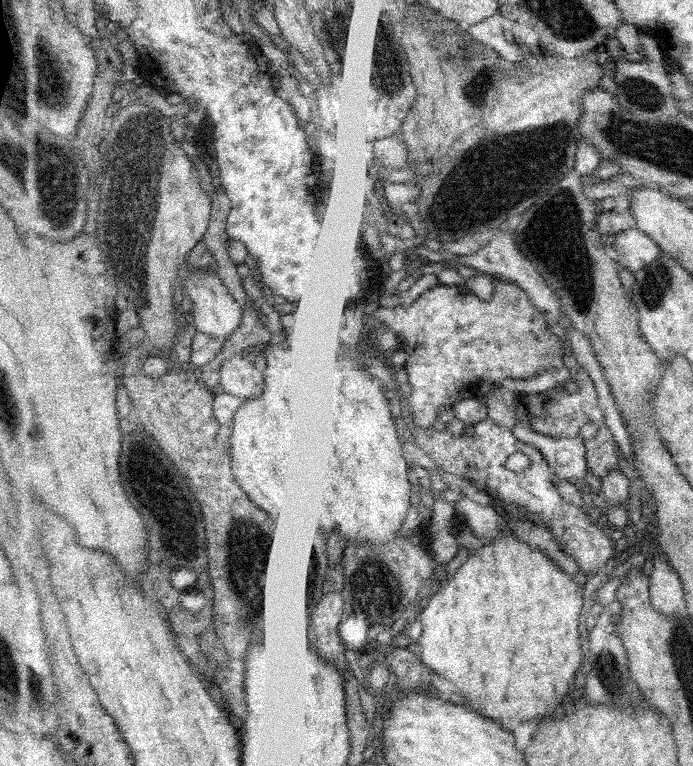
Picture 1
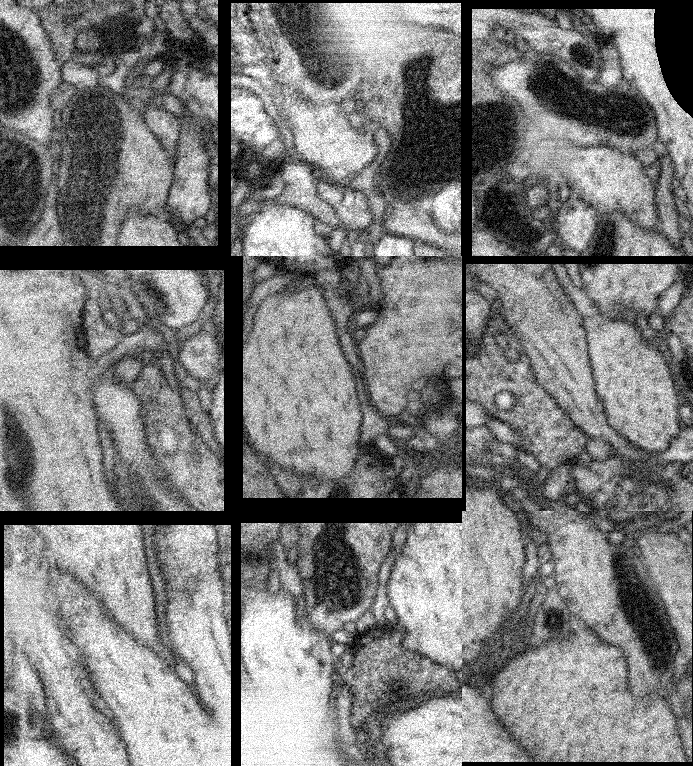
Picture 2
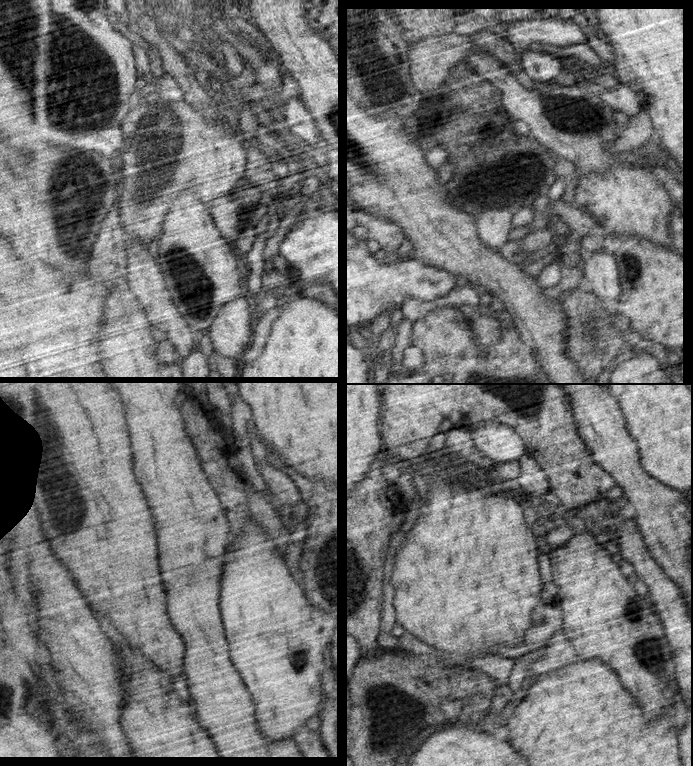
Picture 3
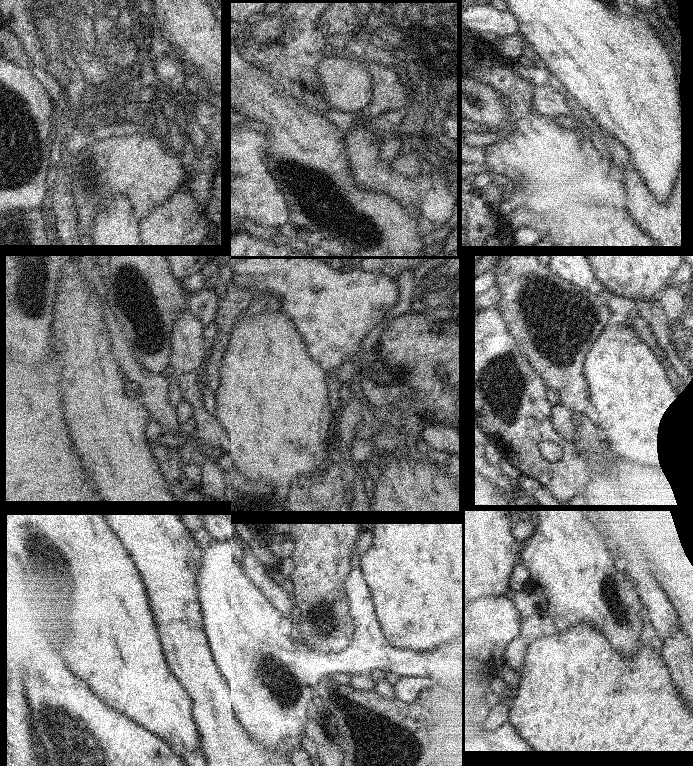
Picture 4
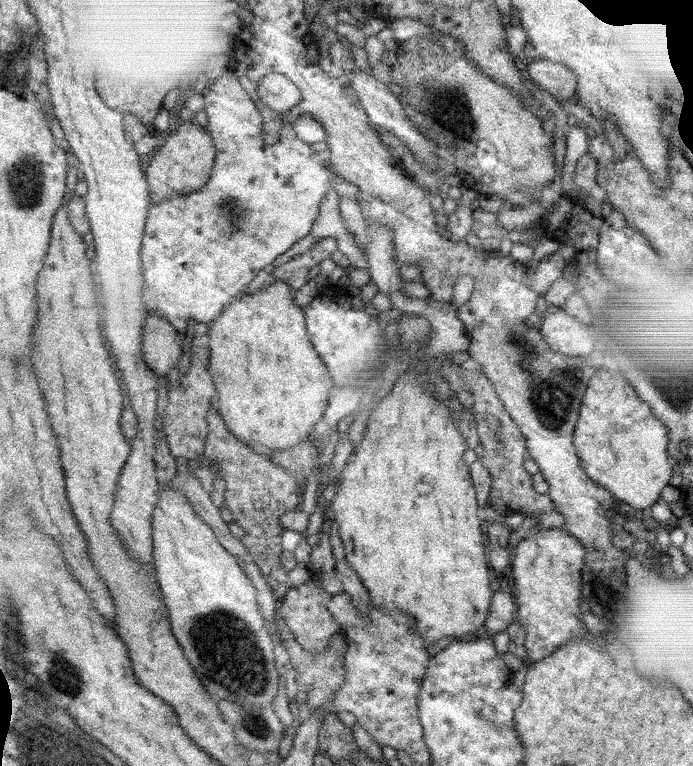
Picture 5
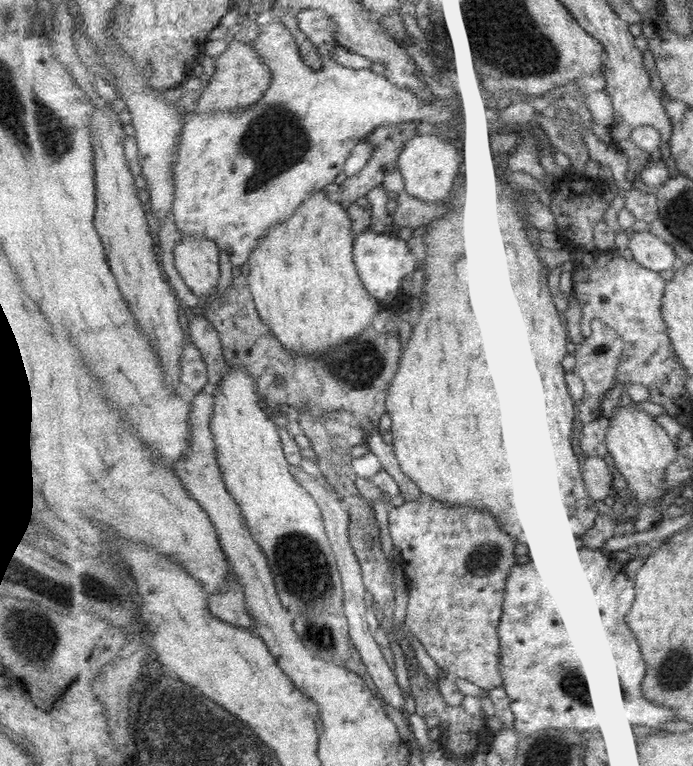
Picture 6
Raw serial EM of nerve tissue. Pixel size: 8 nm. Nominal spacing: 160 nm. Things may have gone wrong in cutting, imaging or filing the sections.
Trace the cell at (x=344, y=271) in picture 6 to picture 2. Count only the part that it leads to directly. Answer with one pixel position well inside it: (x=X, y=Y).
(x=298, y=396)

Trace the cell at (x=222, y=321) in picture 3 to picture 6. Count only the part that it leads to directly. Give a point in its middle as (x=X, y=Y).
(x=198, y=260)

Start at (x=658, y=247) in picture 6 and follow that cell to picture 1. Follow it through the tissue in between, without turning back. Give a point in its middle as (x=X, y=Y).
(x=634, y=250)

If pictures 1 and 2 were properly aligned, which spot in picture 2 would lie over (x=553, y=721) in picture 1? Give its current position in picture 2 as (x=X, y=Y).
(x=512, y=682)

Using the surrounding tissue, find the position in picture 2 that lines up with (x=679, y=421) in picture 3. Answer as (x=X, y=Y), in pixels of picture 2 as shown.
(x=651, y=378)

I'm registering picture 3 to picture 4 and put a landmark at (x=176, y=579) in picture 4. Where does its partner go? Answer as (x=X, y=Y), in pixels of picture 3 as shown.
(x=190, y=527)

